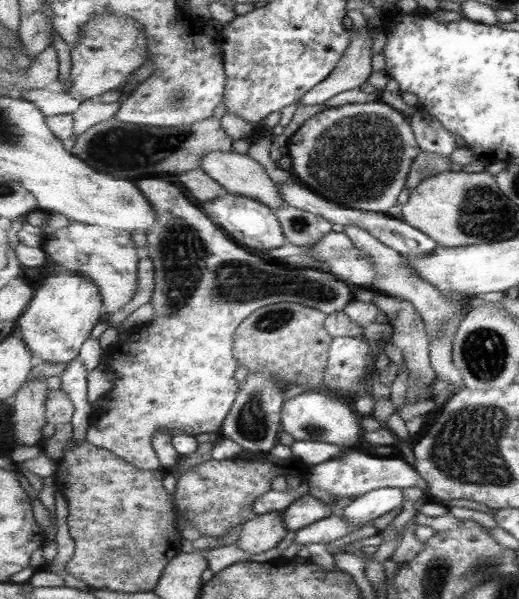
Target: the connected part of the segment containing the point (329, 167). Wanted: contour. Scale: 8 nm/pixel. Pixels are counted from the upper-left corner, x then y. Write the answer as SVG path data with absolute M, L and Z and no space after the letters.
M381 99L331 107L309 117L287 140L287 149L293 159L294 176L319 196L345 208L385 213L397 206L411 167L422 151L409 117Z

